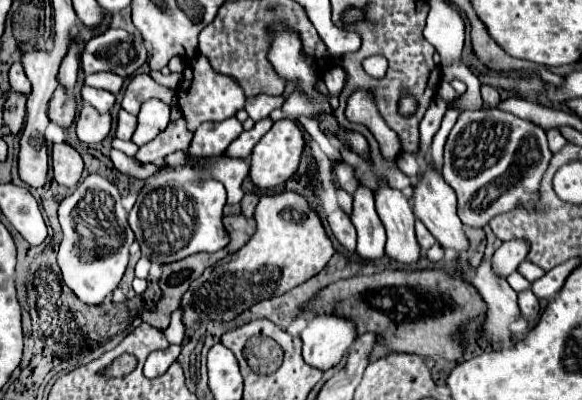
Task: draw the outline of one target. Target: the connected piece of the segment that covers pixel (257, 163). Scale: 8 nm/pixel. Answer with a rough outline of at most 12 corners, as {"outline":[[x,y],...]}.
{"outline":[[283,118],[249,158],[261,188],[293,176],[303,150],[297,122]]}

